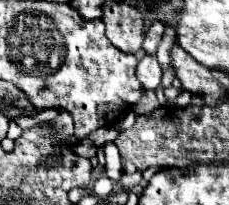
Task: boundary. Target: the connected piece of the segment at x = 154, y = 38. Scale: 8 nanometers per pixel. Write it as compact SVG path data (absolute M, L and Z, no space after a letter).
M153 22L153 24L147 28L147 32L145 32L143 50L145 50L147 54L155 54L161 38L163 38L163 24L161 24L161 22Z

